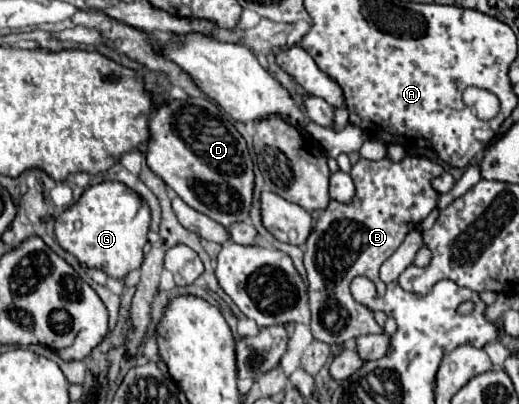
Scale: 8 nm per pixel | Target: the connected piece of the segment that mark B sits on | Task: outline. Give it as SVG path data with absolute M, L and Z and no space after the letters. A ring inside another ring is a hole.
M411 154L399 162L389 158L377 162L361 158L351 168L357 192L355 202L343 206L341 202L331 200L327 210L317 218L305 250L311 332L317 340L325 344L343 344L369 334L369 330L381 332L373 312L353 300L349 284L355 276L369 276L375 282L379 296L385 294L385 282L379 278L379 268L401 246L405 236L435 210L439 194L431 190L431 178L439 174L443 174L443 168L437 162Z

